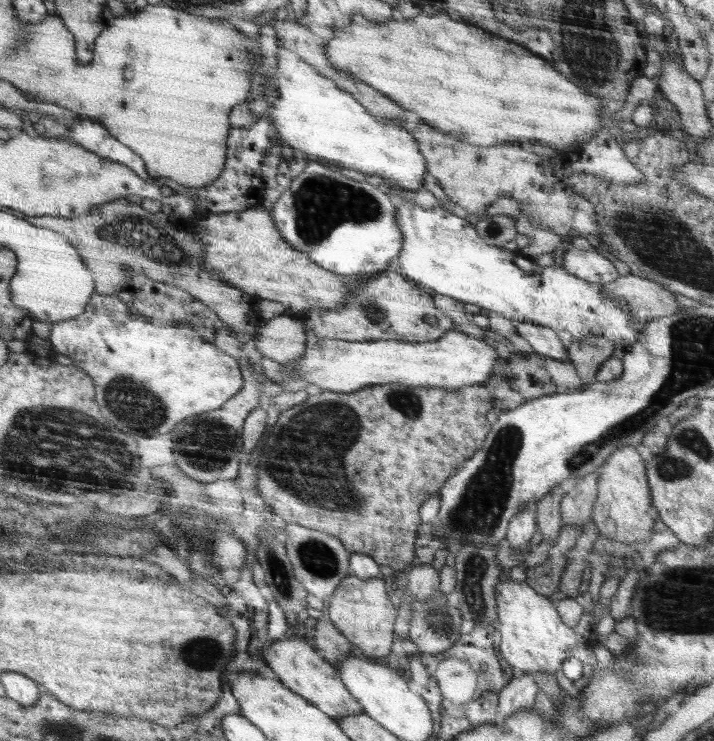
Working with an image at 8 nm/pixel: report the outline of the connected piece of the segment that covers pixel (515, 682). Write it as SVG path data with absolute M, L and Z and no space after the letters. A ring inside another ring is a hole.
M517 672L500 690L496 704L496 722L502 724L506 718L534 708L534 697L538 694L538 686L532 675Z

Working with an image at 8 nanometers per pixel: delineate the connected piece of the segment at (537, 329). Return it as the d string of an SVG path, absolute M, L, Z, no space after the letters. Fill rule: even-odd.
M516 320L514 324L519 338L529 349L544 357L569 362L568 345L552 328L528 320Z

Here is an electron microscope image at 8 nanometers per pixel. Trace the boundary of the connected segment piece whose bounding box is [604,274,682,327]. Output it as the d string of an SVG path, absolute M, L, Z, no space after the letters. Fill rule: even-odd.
M634 274L618 276L616 280L605 283L604 292L628 303L626 311L630 311L637 327L654 318L674 316L682 308L676 301L675 292L657 281Z

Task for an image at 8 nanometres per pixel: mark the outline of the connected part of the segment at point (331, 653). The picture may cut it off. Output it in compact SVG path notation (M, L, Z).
M325 613L317 615L314 642L316 649L331 665L337 666L340 660L344 660L352 652L353 644L340 634Z

